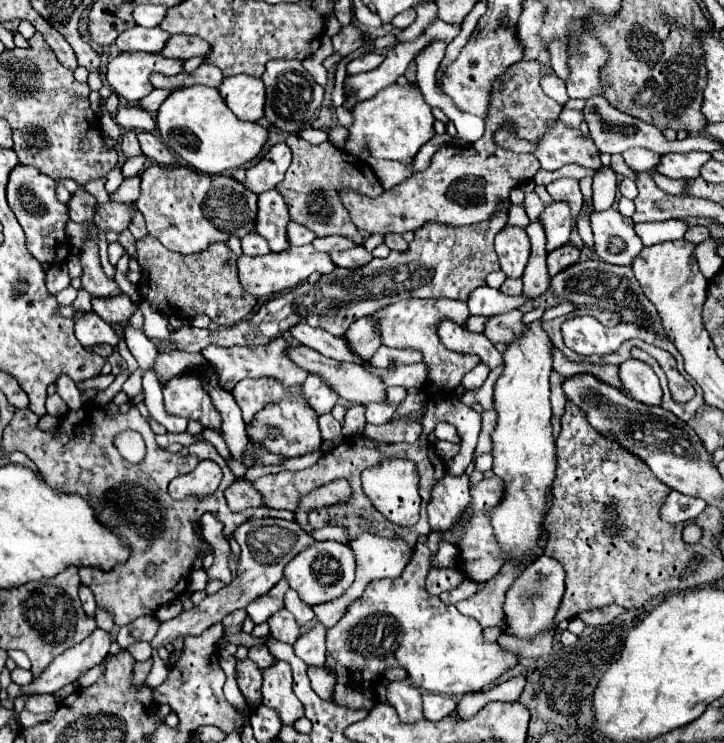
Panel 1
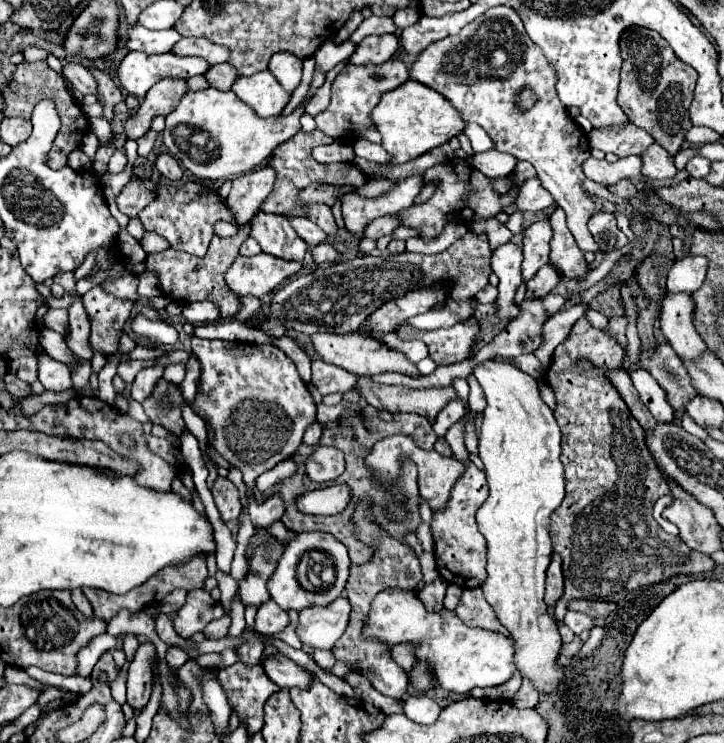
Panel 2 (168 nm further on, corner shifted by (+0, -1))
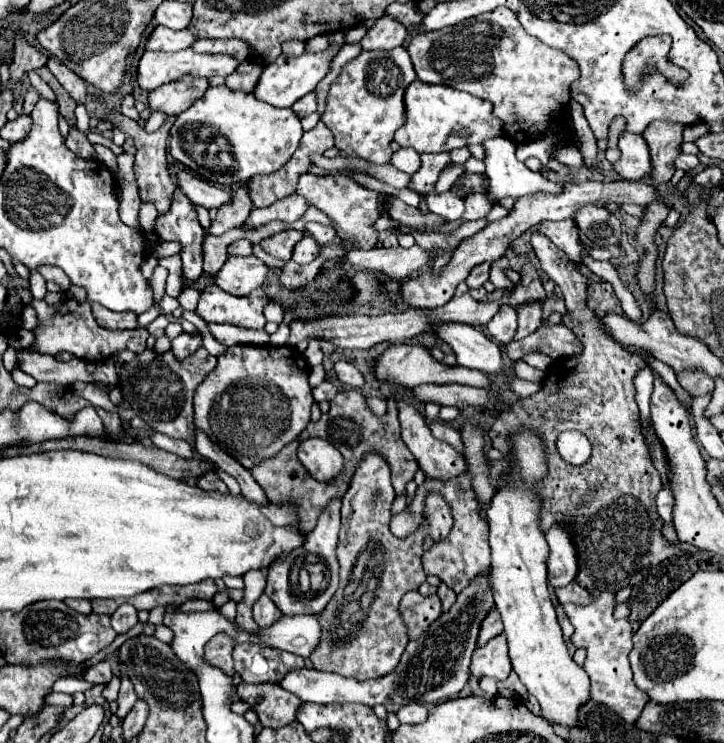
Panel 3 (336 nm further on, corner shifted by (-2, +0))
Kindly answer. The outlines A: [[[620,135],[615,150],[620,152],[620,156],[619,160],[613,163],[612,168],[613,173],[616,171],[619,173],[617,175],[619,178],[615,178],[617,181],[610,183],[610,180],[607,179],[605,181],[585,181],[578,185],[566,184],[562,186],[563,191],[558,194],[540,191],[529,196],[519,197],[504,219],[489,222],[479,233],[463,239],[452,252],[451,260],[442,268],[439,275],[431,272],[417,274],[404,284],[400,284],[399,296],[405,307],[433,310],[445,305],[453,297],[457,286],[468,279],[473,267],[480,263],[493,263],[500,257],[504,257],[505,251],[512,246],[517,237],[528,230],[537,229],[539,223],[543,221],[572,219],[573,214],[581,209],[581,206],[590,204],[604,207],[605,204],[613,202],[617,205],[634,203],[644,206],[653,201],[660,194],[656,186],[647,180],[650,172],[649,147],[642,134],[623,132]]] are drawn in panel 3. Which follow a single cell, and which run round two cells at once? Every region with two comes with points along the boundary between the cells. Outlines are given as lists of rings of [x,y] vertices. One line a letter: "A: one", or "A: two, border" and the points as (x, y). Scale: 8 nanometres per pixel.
A: two, border (619, 178), (621, 177), (625, 180), (646, 180)

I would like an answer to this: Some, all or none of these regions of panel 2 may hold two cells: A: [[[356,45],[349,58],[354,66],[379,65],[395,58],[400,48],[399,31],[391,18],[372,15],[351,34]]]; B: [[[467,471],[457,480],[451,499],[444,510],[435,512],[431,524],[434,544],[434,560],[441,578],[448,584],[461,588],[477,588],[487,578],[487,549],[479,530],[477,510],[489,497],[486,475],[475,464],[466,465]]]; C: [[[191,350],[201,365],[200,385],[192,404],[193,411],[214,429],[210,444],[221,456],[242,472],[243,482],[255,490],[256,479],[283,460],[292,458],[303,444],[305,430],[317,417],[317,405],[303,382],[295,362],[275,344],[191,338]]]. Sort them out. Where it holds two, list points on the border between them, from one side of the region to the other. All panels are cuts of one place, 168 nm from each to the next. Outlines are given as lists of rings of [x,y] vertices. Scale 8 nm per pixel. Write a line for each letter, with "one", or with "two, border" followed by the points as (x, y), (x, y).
A: two, border (398, 34), (388, 32), (370, 35), (356, 45)
B: one
C: one

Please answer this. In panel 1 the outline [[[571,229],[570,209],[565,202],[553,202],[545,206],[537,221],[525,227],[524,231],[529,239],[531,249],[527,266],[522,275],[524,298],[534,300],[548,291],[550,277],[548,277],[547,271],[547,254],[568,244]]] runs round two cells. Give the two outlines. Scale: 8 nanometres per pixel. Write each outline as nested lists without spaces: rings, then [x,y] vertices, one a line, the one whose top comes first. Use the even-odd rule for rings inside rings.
[[[553,202],[545,206],[537,221],[546,234],[548,253],[568,244],[572,226],[570,209],[565,202]]]
[[[539,221],[527,225],[524,229],[529,239],[530,256],[522,275],[524,298],[537,299],[549,289],[550,277],[547,271],[546,234]]]

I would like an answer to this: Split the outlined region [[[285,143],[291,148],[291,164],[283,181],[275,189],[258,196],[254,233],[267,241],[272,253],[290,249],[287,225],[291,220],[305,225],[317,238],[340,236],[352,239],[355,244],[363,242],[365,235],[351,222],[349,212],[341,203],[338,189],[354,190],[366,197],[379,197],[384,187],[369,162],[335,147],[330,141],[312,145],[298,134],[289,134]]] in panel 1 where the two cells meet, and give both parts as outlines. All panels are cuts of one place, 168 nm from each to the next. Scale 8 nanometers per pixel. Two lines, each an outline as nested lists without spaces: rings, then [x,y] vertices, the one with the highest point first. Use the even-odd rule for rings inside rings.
[[[289,134],[285,143],[291,148],[292,160],[283,181],[275,190],[285,200],[290,219],[305,225],[317,238],[340,236],[352,239],[355,244],[363,242],[365,235],[351,222],[349,212],[341,203],[338,189],[354,190],[366,197],[379,197],[384,187],[369,162],[335,147],[330,141],[312,145],[298,134]]]
[[[270,189],[258,196],[257,205],[254,233],[267,241],[272,253],[289,250],[287,225],[291,219],[282,195]]]

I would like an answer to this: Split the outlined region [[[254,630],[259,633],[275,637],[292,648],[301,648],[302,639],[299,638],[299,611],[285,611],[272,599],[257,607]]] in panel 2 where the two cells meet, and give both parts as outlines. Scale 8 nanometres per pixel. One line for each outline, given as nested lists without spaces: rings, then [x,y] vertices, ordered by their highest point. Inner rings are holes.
[[[272,599],[257,607],[256,613],[254,630],[270,638],[286,630],[290,624],[288,611],[283,610]]]
[[[288,610],[288,616],[290,618],[290,624],[286,630],[283,630],[280,634],[275,636],[276,639],[280,639],[292,648],[301,648],[302,639],[299,638],[298,627],[299,627],[299,611]]]

